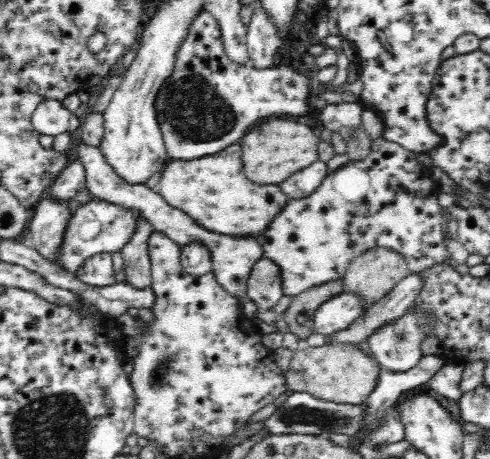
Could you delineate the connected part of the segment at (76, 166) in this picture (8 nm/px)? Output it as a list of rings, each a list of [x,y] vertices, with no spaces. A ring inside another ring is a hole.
[[[77,157],[57,176],[55,184],[51,186],[46,197],[55,197],[61,201],[73,200],[77,192],[87,188],[86,172],[85,165]]]

